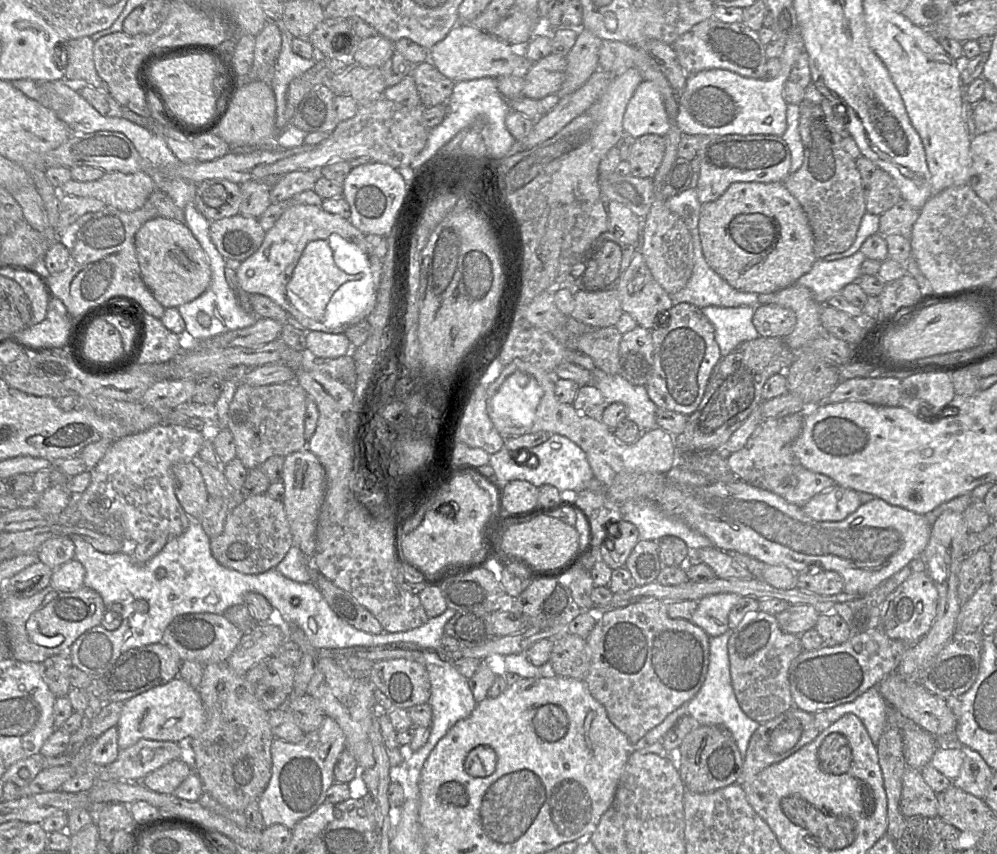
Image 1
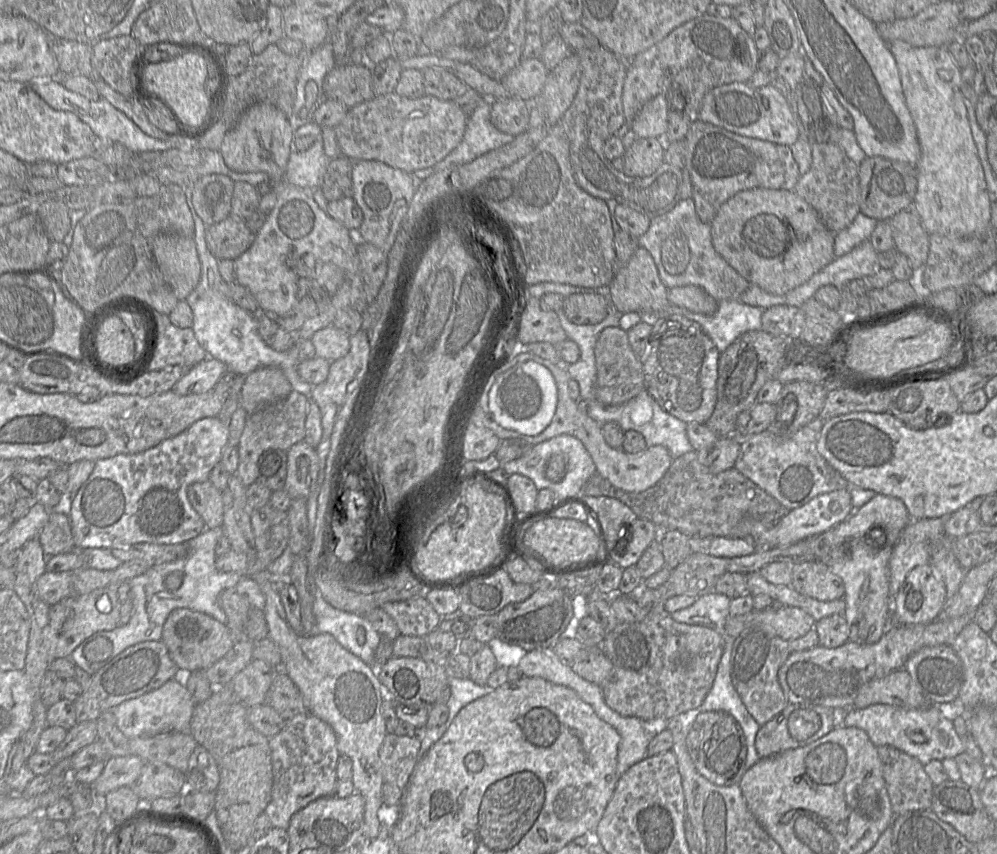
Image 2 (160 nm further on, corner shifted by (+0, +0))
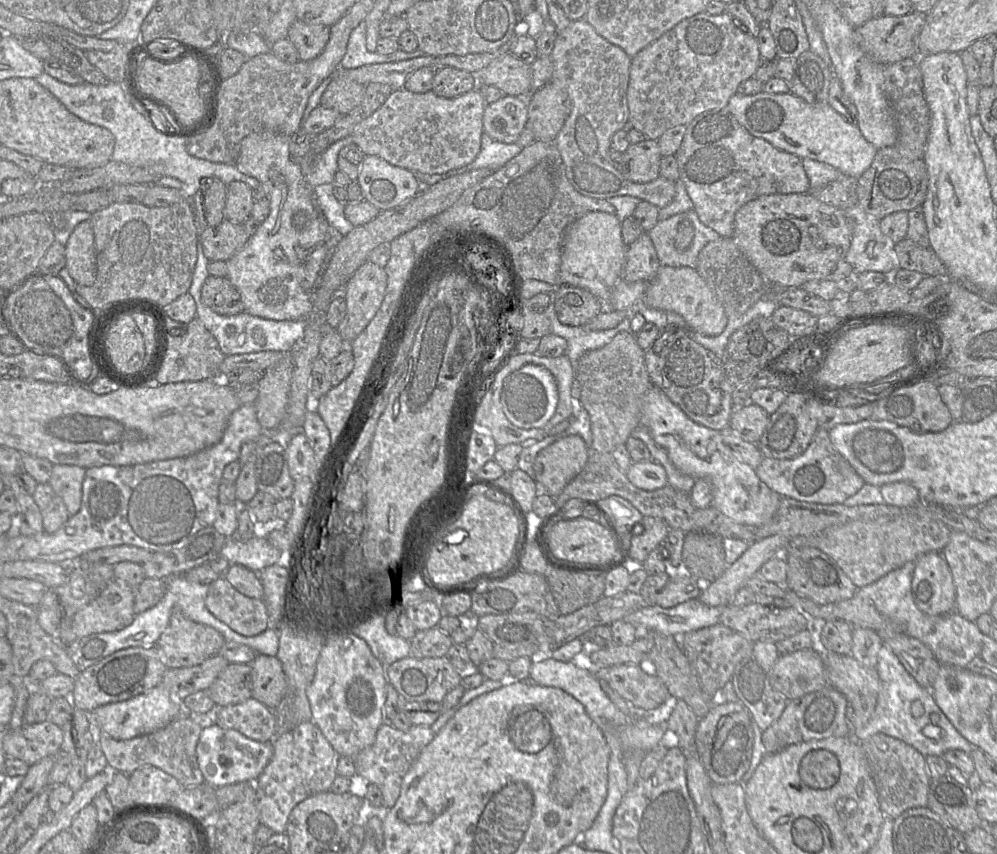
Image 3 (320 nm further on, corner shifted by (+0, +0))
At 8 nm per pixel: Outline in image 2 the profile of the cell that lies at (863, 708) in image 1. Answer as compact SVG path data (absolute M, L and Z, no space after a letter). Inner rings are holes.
M873 704L864 709L847 709L843 726L857 727L864 730L871 742L879 746L892 746L915 758L923 765L931 760L955 758L965 752L966 747L957 734L951 713L946 709L954 704L930 704L923 709L909 709L887 704ZM909 732L921 732L925 741L915 743L909 737Z

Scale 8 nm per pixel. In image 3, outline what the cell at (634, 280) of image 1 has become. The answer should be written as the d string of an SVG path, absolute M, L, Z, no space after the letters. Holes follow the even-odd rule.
M643 233L627 248L623 279L628 282L651 282L660 265L651 238L647 233Z

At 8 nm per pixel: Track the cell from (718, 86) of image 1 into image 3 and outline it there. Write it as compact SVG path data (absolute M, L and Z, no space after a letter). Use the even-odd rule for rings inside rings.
M761 91L747 95L737 92L729 99L726 108L751 135L763 138L774 147L795 154L801 159L808 157L825 162L842 174L853 178L858 179L870 167L878 150L863 137L857 125L847 122L828 103L810 104L791 92L767 93Z

